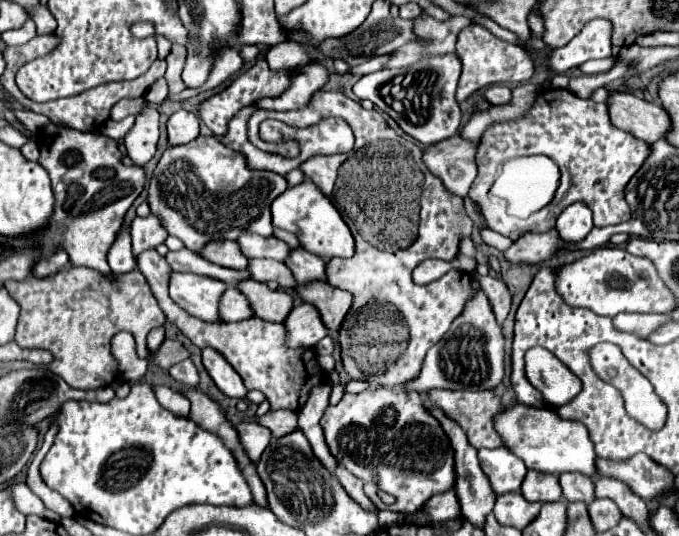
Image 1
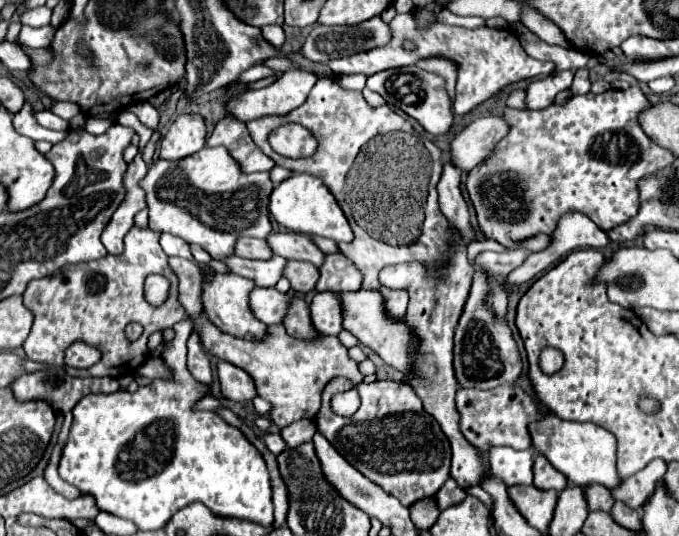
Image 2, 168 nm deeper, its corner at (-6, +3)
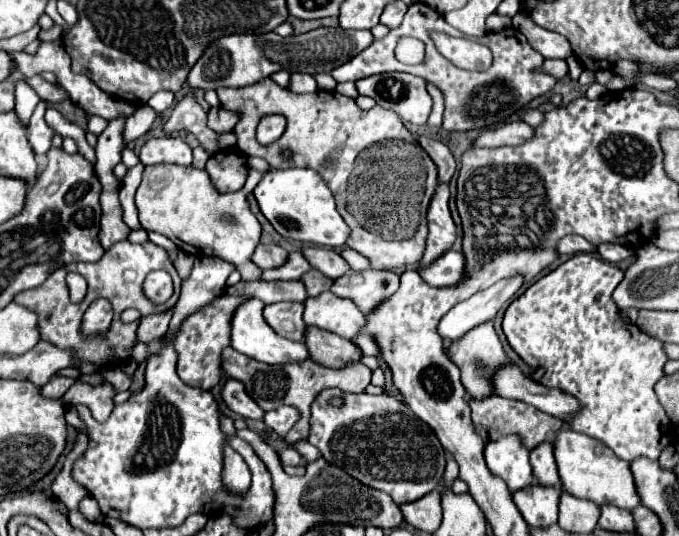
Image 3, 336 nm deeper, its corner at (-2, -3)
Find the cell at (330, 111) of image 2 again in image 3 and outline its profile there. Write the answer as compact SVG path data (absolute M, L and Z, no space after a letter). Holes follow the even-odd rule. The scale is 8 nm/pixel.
M263 79L251 87L241 89L217 89L221 107L239 115L233 133L237 137L237 147L245 155L263 157L271 167L311 167L323 175L325 183L335 195L337 211L343 215L347 225L351 227L351 237L347 247L365 255L373 269L397 269L397 267L417 267L425 253L425 239L427 239L427 203L435 193L437 181L437 167L431 163L423 163L425 151L417 145L417 139L411 131L403 125L401 117L389 109L375 105L369 111L357 107L351 97L345 97L337 91L315 91L315 93L293 93L289 89L279 87L271 79ZM265 115L283 115L287 119L285 133L271 145L263 147L255 139L255 127L261 117ZM283 153L291 153L289 159ZM363 201L363 203L361 203Z

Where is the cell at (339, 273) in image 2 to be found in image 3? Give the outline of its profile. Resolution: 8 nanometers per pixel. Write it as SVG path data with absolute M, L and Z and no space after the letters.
M351 271L351 275L345 275L333 283L333 291L339 297L355 299L365 315L375 311L397 289L399 275L395 271Z

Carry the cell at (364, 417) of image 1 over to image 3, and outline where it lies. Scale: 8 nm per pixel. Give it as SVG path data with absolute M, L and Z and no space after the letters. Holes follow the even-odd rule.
M339 389L321 391L311 407L311 433L307 441L321 451L327 463L341 467L371 489L385 491L397 505L417 501L431 493L445 471L445 451L431 427L415 417L403 401L387 393L343 395ZM335 397L343 403L331 405L329 401Z

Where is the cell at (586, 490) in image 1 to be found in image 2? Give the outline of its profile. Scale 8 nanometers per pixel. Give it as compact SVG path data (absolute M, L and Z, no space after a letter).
M593 483L593 485L583 487L583 491L585 491L585 497L587 497L589 509L601 509L601 511L609 511L611 509L613 497L611 497L607 487Z

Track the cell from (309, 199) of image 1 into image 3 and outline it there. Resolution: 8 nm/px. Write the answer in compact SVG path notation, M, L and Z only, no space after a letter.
M269 169L253 191L261 213L285 239L301 243L315 243L331 249L345 247L349 239L349 225L335 209L333 193L329 191L323 177L313 169Z

